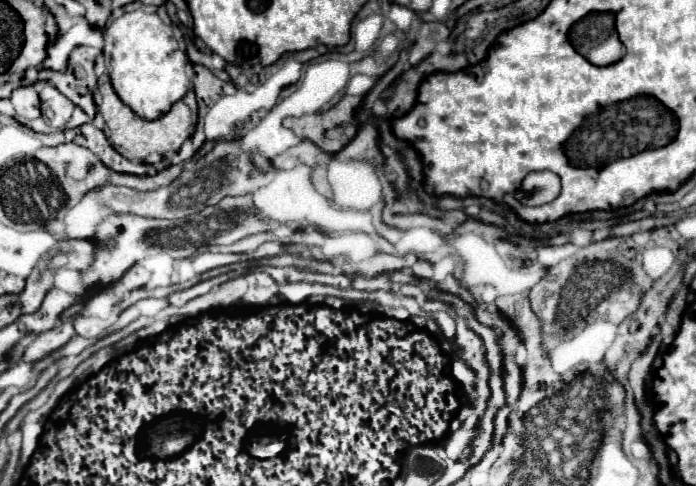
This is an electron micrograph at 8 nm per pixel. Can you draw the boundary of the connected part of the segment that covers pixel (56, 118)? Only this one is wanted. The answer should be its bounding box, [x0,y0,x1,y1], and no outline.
[40,86,76,128]

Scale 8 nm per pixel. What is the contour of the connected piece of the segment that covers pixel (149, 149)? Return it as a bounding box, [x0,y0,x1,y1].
[98,74,194,160]

